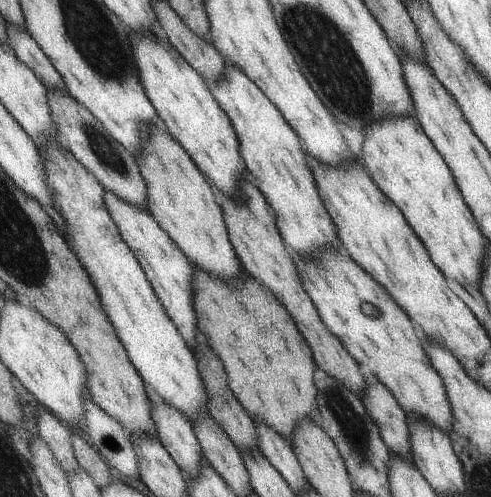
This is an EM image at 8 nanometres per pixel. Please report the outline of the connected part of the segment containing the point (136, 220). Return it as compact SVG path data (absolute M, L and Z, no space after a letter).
M105 191L104 204L114 224L118 227L124 242L138 259L166 314L177 326L178 332L186 344L194 350L198 328L195 310L193 309L193 289L191 288L194 270L192 262L152 218L148 210L118 198L112 191Z

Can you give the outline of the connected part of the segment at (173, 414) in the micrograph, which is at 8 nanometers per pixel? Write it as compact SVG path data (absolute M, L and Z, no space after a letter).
M150 401L150 404L157 438L180 467L186 480L195 477L204 458L192 422L167 402Z

